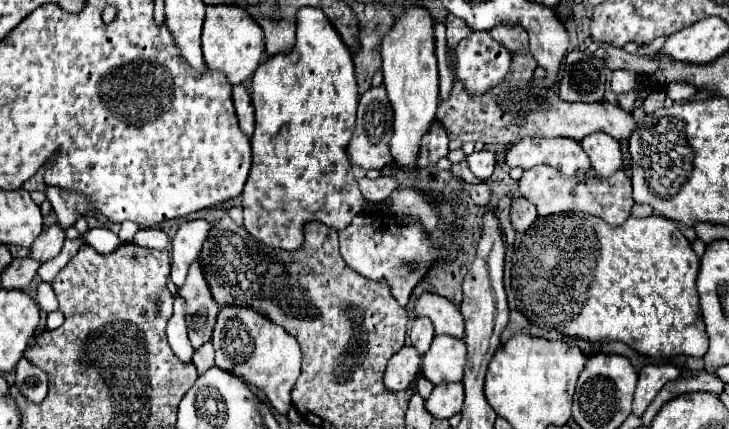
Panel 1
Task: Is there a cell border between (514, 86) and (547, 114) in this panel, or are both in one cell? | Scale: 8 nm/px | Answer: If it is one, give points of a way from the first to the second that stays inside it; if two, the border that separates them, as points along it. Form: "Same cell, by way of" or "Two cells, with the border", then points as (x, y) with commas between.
Same cell, by way of (530, 101)

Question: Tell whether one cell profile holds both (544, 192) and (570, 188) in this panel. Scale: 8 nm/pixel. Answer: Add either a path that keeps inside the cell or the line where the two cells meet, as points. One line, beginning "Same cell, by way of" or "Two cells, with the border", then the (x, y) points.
Same cell, by way of (557, 192)

